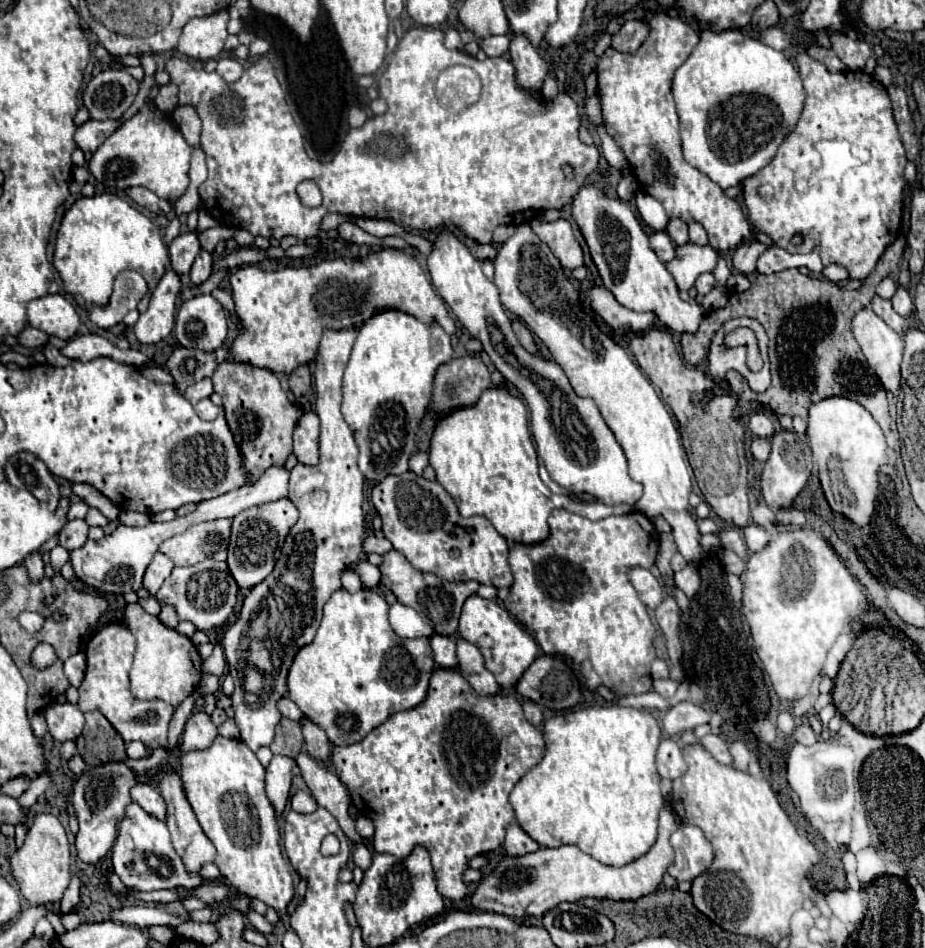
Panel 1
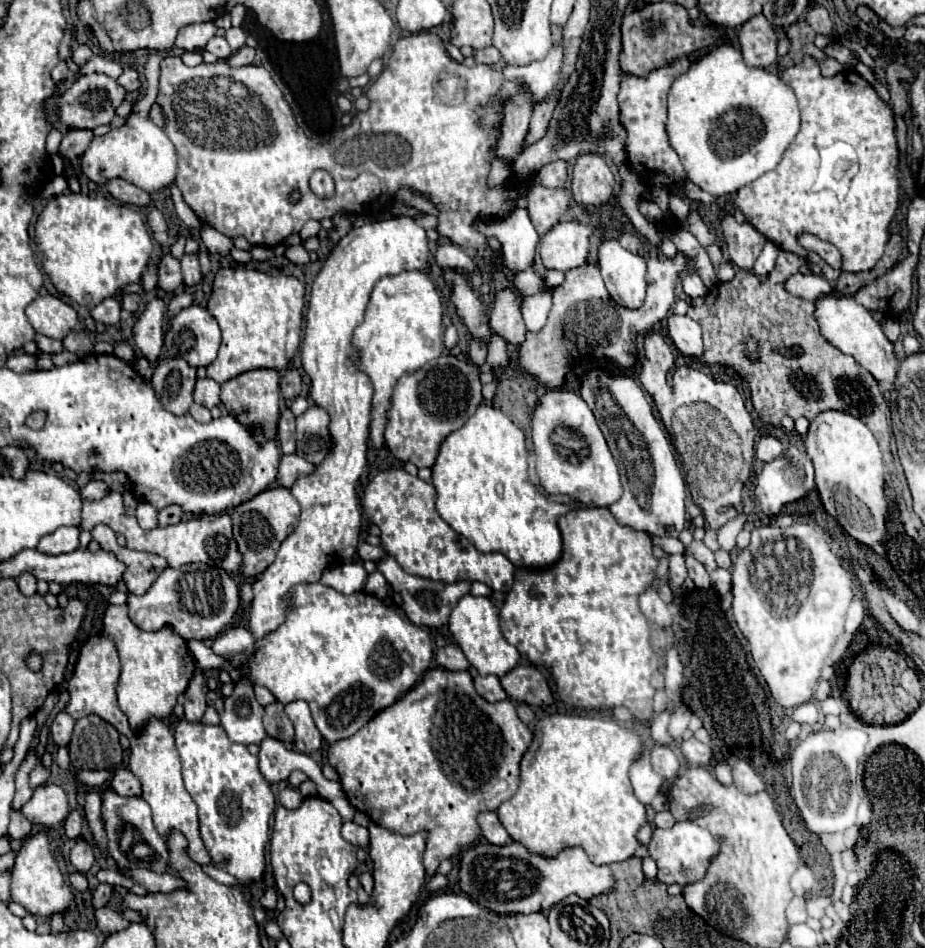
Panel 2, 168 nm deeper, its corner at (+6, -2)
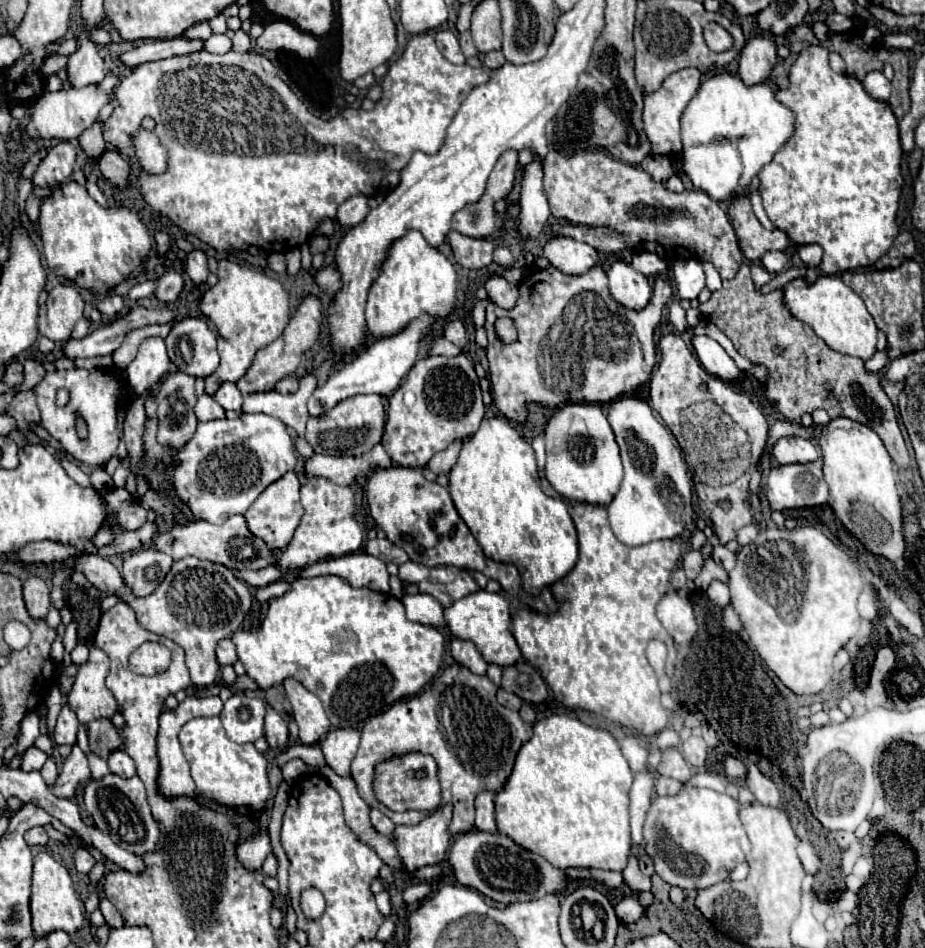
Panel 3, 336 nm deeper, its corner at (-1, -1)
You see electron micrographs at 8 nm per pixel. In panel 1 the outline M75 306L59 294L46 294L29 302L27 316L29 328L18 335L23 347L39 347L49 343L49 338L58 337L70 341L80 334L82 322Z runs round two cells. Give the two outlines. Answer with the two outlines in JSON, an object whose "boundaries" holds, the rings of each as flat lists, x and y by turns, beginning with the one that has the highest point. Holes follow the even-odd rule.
{"boundaries":[[[46,294,29,302,27,316,29,325,42,330,50,337,70,341,80,334,82,322,75,306,59,294]],[[29,325,29,328,26,328,26,330,18,335,17,340,22,347,39,347,49,343,49,338,51,337,49,334,46,334,46,332,37,330]]]}

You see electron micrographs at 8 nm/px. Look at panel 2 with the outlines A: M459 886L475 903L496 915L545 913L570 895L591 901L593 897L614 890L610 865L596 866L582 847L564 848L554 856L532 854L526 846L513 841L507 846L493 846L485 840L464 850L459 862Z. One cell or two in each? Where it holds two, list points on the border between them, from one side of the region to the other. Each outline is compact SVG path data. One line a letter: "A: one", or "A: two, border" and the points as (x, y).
A: one

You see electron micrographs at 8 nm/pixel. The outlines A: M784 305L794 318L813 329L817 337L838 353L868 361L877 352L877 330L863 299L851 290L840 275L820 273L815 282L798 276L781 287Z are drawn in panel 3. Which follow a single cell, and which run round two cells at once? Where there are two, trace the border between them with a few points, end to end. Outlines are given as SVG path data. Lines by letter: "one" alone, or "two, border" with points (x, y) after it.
A: one

